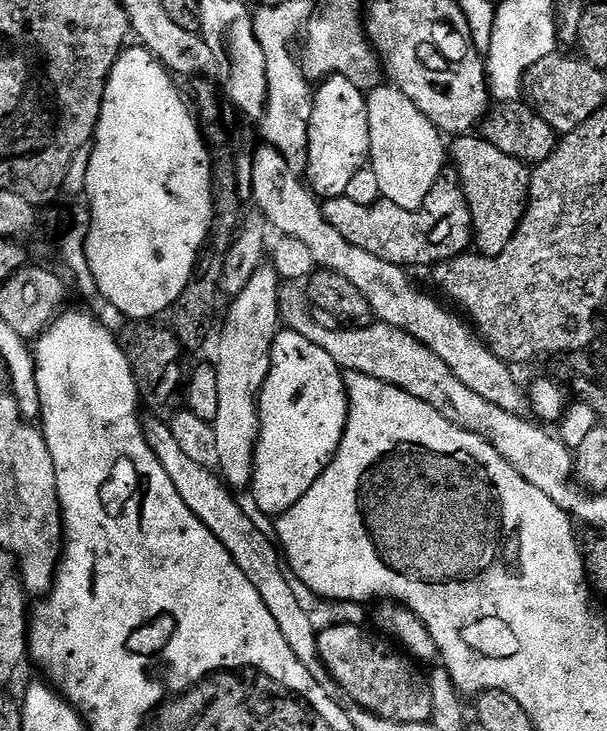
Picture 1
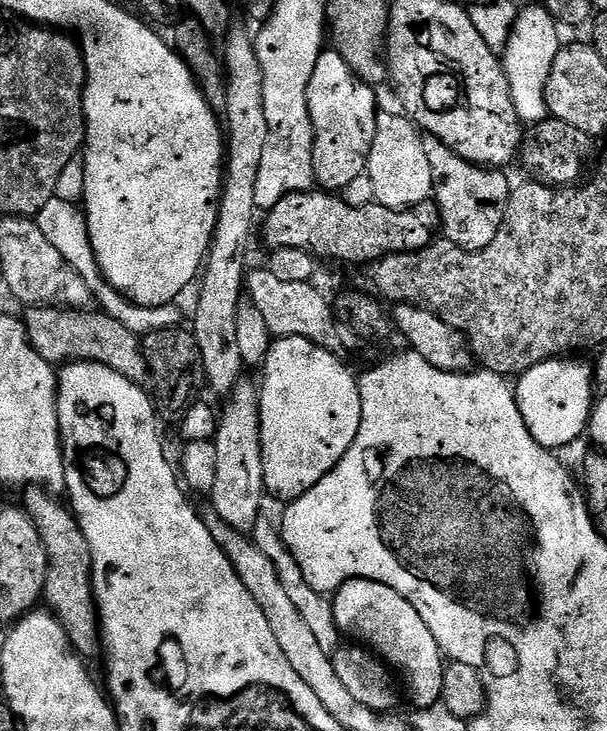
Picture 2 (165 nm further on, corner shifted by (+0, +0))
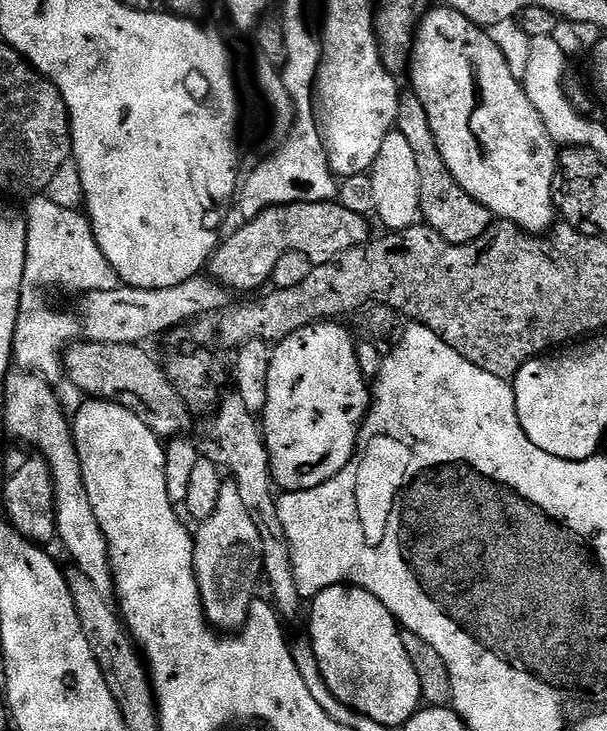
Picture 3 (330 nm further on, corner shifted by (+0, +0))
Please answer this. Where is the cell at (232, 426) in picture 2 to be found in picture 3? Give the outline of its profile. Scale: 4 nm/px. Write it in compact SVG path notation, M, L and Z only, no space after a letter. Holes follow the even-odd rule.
M225 482L214 514L199 521L197 528L200 529L194 532L194 570L204 617L213 629L224 634L235 633L248 621L250 606L258 596L256 587L259 584L261 587L264 574L262 534L258 534L258 526L254 526L254 518L250 518L250 510L246 510L235 482Z

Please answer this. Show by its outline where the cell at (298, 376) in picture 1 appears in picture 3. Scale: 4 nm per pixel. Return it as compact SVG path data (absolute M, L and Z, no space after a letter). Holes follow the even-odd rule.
M340 322L311 324L290 334L272 348L262 431L264 445L268 448L268 467L277 489L301 492L322 486L339 474L347 464L351 464L352 457L356 455L360 427L363 426L370 407L370 384L369 381L368 384L364 381L364 372L356 357L357 341L353 333L349 332Z

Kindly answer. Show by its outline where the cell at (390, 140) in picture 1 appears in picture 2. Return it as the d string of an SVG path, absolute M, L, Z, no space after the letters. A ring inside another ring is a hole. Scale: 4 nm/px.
M377 111L376 133L366 174L370 182L374 182L375 203L387 208L414 208L432 196L430 162L426 162L421 129L407 115L397 112Z

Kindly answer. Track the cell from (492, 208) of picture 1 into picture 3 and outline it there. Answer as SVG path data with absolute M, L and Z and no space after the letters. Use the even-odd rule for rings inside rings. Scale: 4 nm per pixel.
M414 94L400 96L400 112L396 116L395 127L406 138L414 163L418 166L418 186L420 187L420 215L423 223L434 229L446 242L451 244L469 244L474 242L487 228L491 228L494 217L482 202L470 198L462 186L450 174L446 162L442 162L442 154L434 142L434 134L430 130L430 122L422 102Z

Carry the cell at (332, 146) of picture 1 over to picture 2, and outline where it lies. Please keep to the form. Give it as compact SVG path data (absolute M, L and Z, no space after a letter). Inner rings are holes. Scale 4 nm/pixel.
M325 50L310 74L308 109L312 119L312 165L316 184L333 194L353 178L365 175L376 133L376 96L373 85L364 83L350 70L346 58L335 50Z

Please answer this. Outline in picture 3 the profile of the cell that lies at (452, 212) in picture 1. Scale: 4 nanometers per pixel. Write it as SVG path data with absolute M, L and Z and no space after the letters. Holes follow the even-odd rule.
M336 200L280 204L277 208L268 208L262 214L258 214L258 218L241 223L241 228L233 236L225 235L221 239L216 251L212 253L210 261L211 279L223 284L233 293L252 292L255 288L262 287L264 283L267 285L271 281L274 266L277 265L282 255L291 251L304 254L315 266L335 260L346 250L367 244L370 239L368 222L370 222L368 216L354 214L354 210L346 210L346 206L342 206Z

